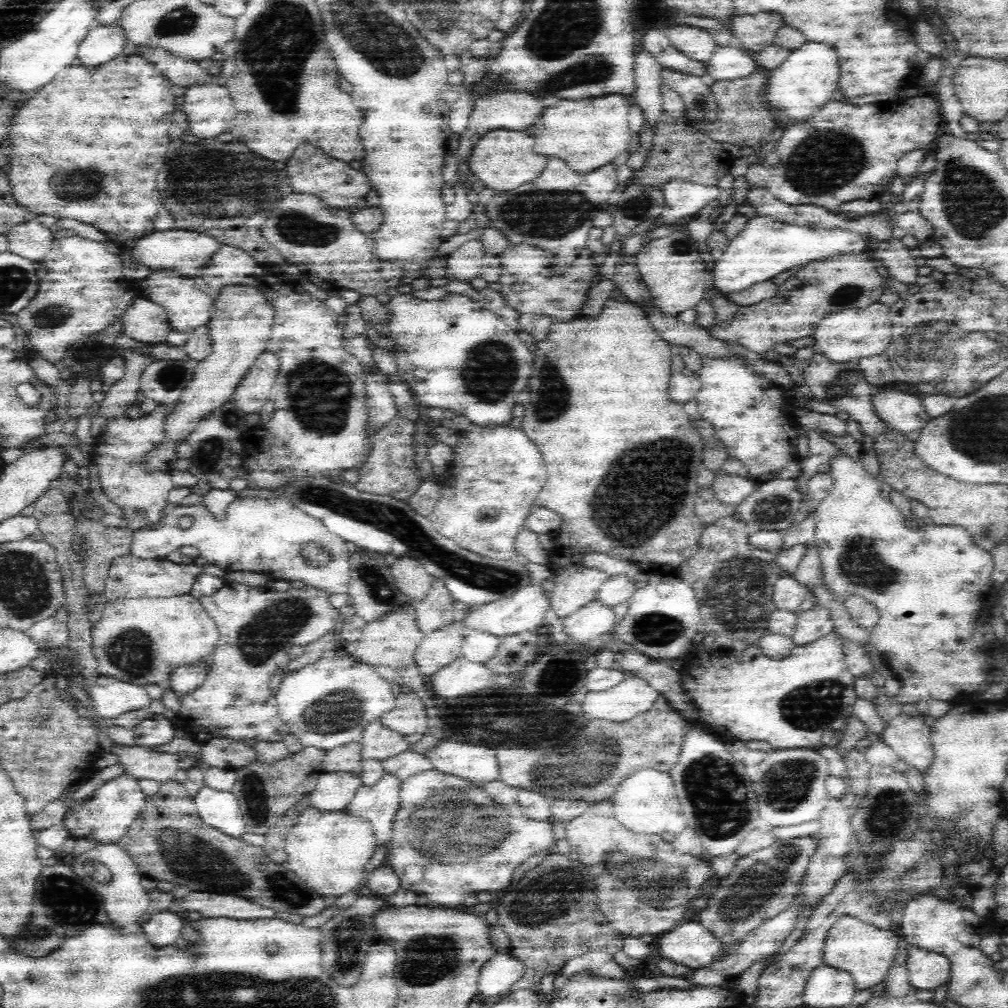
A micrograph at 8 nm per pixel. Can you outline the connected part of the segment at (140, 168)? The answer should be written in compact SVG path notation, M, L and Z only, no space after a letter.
M135 55L114 58L96 67L66 67L14 116L8 138L12 152L5 169L16 203L35 215L48 214L90 224L119 246L127 247L131 242L126 240L135 242L152 234L154 217L163 209L156 190L156 174L169 148L168 130L172 110L177 107L171 86L150 61Z

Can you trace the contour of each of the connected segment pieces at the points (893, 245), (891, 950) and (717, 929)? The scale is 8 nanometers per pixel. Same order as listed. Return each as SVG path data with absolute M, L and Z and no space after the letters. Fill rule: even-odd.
M890 238L882 242L877 250L877 258L882 261L895 282L916 284L916 278L919 276L916 260L910 255L910 248L900 239Z
M843 915L828 930L822 959L826 965L849 972L858 991L866 990L884 982L897 956L898 948L899 936L894 930L882 930L852 915Z
M794 838L790 842L775 841L774 846L766 846L766 850L758 850L738 860L732 874L720 882L718 892L700 914L700 924L720 942L724 954L736 950L740 942L762 922L774 918L790 906L798 896L800 882L816 848L817 842L812 838Z

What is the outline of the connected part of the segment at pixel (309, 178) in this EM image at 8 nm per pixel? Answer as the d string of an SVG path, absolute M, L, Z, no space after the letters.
M302 144L286 160L286 174L290 178L291 190L297 194L318 196L322 203L338 209L347 209L366 199L371 192L371 184L363 171L350 167L349 163L328 156L321 148L312 144Z

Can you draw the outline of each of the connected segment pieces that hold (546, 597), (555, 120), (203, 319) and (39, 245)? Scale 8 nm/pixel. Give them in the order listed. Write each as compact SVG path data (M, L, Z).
M530 582L524 588L518 590L510 598L500 598L490 604L482 606L469 606L470 612L461 612L458 616L468 622L470 628L476 628L485 633L493 634L496 637L508 637L520 632L542 632L545 628L544 614L550 606L550 585Z
M609 94L602 98L592 98L592 100L578 100L578 102L570 102L570 100L562 100L552 106L552 108L544 108L540 114L540 120L534 124L534 140L536 140L536 148L538 154L542 156L556 156L562 158L574 172L578 174L586 174L590 170L596 170L600 166L610 164L612 160L616 160L624 150L634 146L630 128L628 128L628 112L630 101L626 100L621 94Z
M151 271L146 276L146 280L137 288L142 288L142 290L138 290L138 295L150 298L152 302L159 304L166 311L172 331L189 334L198 327L206 328L210 322L213 303L206 296L206 292L202 292L194 286L194 280L190 280L190 278L170 278L164 272Z
M36 219L14 226L8 230L7 250L23 256L28 260L42 262L45 256L52 250L55 240L53 229L46 228Z

